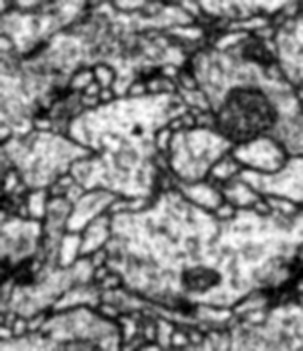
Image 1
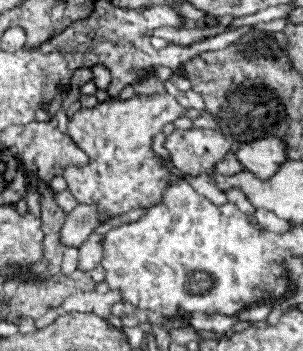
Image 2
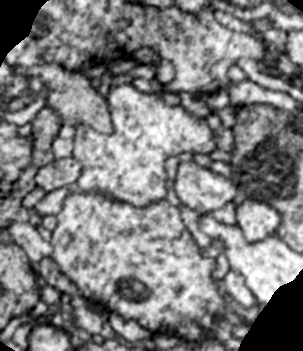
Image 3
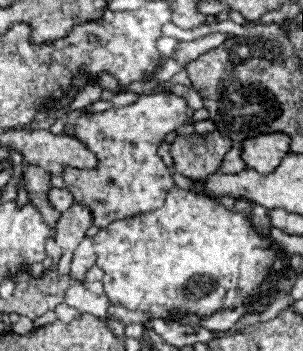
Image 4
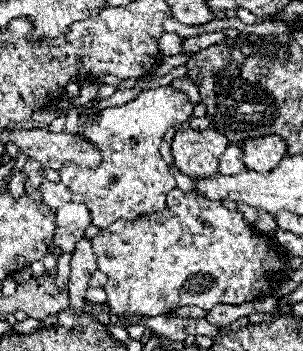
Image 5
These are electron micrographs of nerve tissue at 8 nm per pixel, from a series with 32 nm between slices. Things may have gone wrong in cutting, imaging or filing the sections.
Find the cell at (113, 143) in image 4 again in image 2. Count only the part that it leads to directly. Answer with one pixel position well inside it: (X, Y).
(122, 176)

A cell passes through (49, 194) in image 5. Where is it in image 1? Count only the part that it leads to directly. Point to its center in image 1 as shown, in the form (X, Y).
(73, 193)

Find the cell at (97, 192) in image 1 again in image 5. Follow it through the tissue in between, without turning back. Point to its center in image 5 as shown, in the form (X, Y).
(72, 220)

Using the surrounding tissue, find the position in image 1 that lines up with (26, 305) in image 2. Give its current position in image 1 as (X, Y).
(21, 308)

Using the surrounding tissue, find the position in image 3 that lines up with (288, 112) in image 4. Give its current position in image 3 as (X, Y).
(298, 200)

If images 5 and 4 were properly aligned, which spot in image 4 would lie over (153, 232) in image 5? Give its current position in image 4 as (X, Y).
(151, 230)

